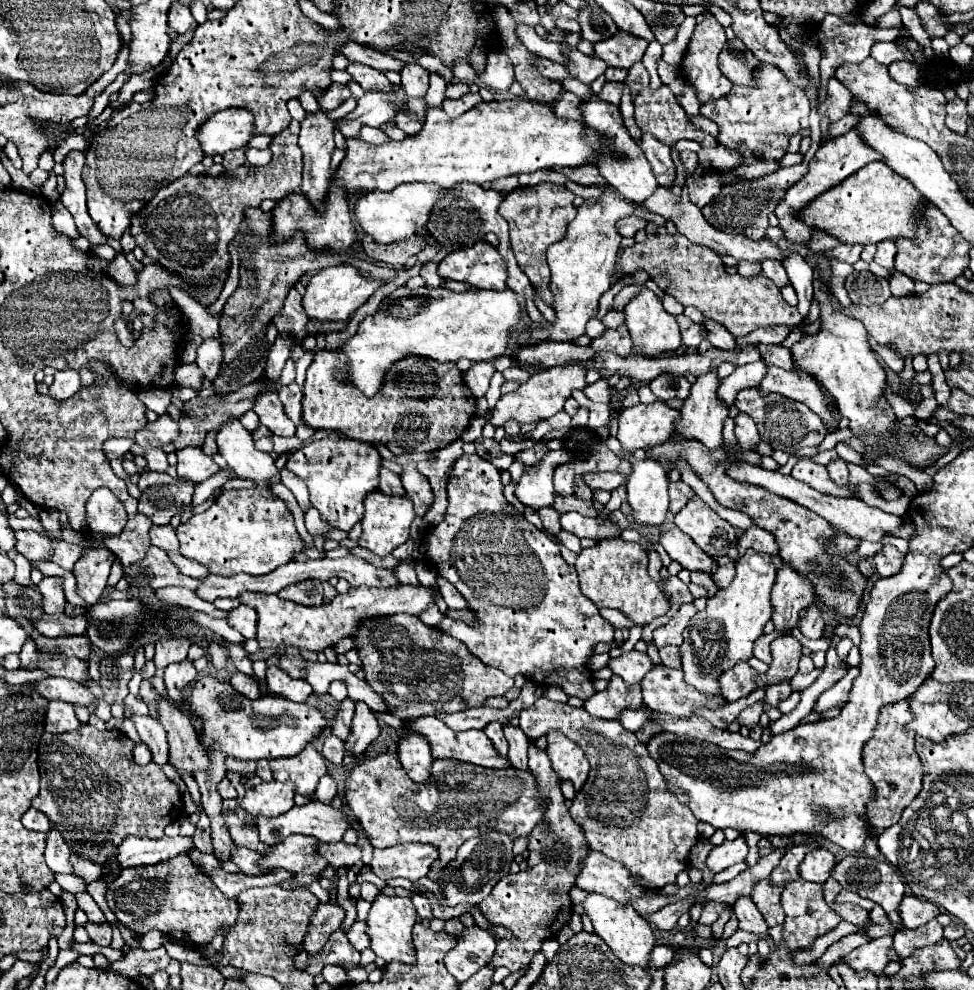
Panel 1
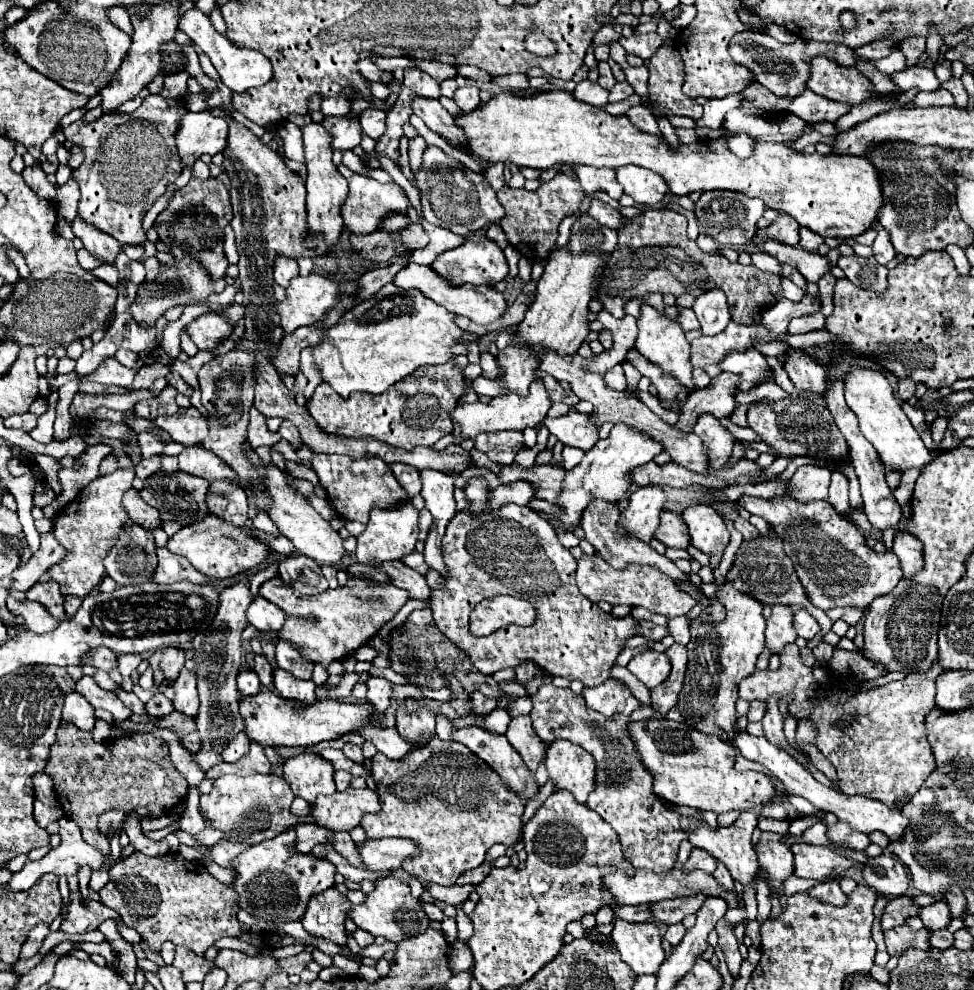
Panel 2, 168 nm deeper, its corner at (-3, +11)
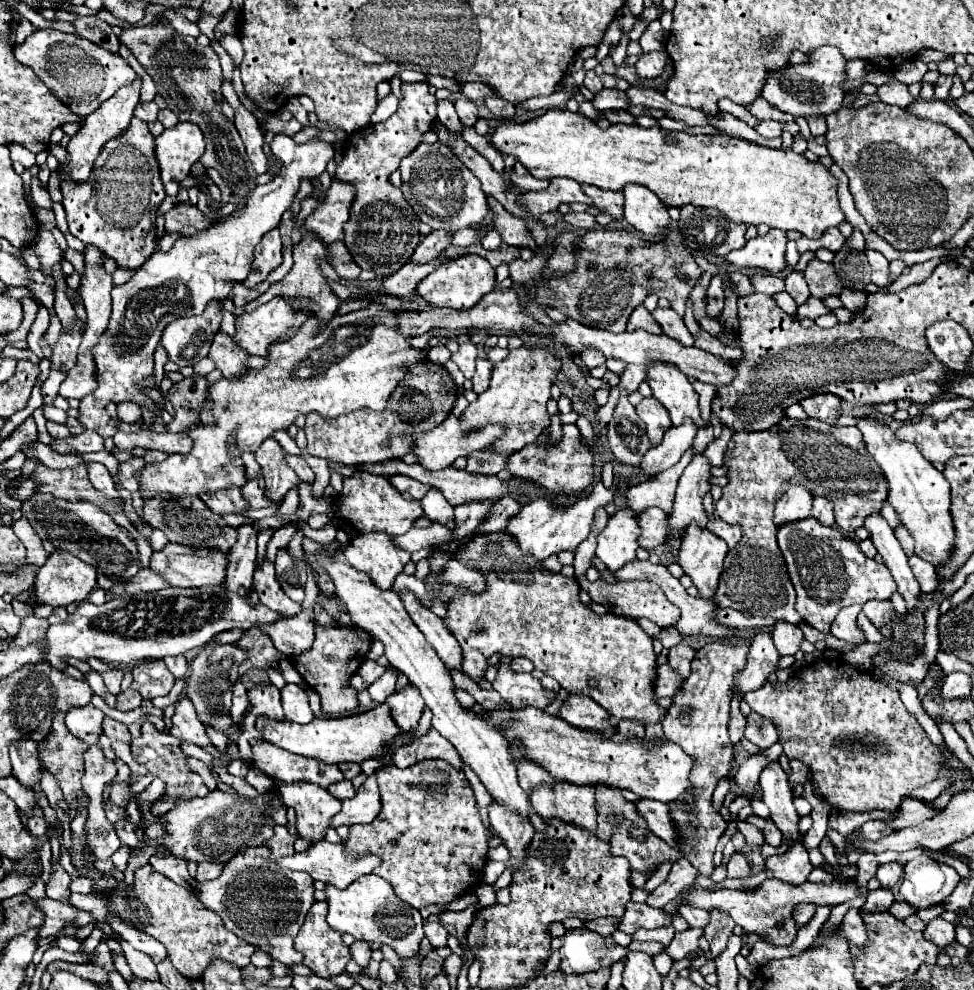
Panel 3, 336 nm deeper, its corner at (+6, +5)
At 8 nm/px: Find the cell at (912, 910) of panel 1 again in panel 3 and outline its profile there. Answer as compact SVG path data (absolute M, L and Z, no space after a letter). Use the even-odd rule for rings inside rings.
M934 918L926 924L926 930L924 930L924 938L934 942L936 946L948 946L952 944L954 940L954 924L942 920L942 918Z

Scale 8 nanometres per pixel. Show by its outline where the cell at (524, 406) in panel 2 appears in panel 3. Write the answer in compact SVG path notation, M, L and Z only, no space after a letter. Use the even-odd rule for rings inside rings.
M450 414L448 420L444 420L442 424L438 424L436 428L422 432L422 434L414 434L414 454L418 456L418 462L428 468L428 470L442 470L446 466L450 466L458 456L466 456L468 452L474 450L482 450L484 446L490 446L490 442L494 442L496 438L504 436L504 428L502 426L482 426L480 430L472 430L472 432L464 432L462 430L462 416L454 416Z

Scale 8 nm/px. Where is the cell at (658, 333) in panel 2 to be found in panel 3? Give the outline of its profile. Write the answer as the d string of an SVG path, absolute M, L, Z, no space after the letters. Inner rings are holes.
M648 362L646 382L666 410L670 412L672 424L678 426L682 418L692 418L698 426L704 426L698 410L698 394L692 388L692 382L672 364L664 362Z

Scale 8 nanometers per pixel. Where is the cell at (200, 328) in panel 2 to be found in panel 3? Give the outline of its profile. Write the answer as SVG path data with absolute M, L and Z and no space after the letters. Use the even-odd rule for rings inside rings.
M220 300L206 306L204 314L176 318L162 334L162 344L172 362L178 366L194 366L208 356L212 338L220 332Z

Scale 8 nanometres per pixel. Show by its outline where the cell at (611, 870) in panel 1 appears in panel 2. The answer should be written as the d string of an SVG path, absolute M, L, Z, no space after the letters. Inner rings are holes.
M617 870L613 876L605 876L605 888L609 888L609 892L615 896L615 900L619 904L649 904L649 902L661 902L661 900L671 900L671 898L689 898L689 896L717 896L723 898L727 902L729 908L737 908L739 906L739 898L735 890L725 890L723 886L719 886L715 882L715 878L711 874L705 874L701 870L697 872L679 872L679 870L671 870L665 874L655 874L655 872L641 872L637 870L635 878L627 878L621 870Z

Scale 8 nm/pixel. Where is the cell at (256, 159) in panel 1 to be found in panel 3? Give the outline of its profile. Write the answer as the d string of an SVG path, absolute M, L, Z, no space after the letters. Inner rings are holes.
M274 136L270 148L284 166L274 180L256 186L242 212L230 214L222 224L214 224L192 238L178 238L168 252L156 250L142 268L136 270L132 280L114 286L110 324L92 350L98 368L98 388L80 400L78 420L84 422L86 428L92 428L104 438L116 434L116 420L106 412L108 402L116 404L120 400L134 400L156 410L156 404L138 390L138 386L154 388L154 348L164 326L168 326L174 318L202 314L212 300L222 300L232 292L234 280L246 280L254 246L266 232L278 226L284 210L292 206L300 180L318 178L326 170L326 164L334 158L334 144L324 140L296 144L288 136Z

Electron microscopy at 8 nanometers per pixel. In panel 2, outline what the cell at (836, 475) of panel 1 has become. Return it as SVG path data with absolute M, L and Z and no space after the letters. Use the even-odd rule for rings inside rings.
M833 472L831 476L831 486L829 486L829 494L827 494L827 502L841 514L845 516L845 512L849 512L849 482L845 478L845 474L841 472Z

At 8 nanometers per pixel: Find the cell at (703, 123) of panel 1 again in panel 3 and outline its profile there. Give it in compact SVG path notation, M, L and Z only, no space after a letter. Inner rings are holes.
M760 120L760 124L756 126L756 132L764 138L776 138L782 134L782 126L780 122L774 122L774 120Z

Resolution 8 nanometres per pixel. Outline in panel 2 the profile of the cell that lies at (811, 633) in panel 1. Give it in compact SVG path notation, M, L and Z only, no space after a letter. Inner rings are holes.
M803 608L793 614L793 628L795 628L797 636L801 636L805 640L811 640L821 632L821 626L817 624L817 620Z

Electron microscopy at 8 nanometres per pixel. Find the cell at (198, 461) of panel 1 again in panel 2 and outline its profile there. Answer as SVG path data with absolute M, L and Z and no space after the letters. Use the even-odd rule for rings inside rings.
M199 444L187 446L179 454L179 470L187 472L187 474L193 474L193 476L201 476L207 482L229 480L233 484L239 484L237 474L225 462L221 462L217 456L213 456L213 452L205 450Z

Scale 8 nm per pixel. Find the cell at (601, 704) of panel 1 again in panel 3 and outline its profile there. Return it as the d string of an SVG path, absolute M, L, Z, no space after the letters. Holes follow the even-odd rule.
M576 694L568 696L568 700L560 708L560 718L564 718L566 722L578 728L590 728L590 730L602 730L602 732L616 730L610 724L608 712L600 704L592 702L588 696L576 696Z

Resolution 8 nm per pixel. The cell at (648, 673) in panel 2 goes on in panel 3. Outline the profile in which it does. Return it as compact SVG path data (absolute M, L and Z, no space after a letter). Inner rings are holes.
M658 664L656 682L654 682L654 694L672 698L680 690L680 686L682 686L682 682L678 680L678 674L668 664Z

